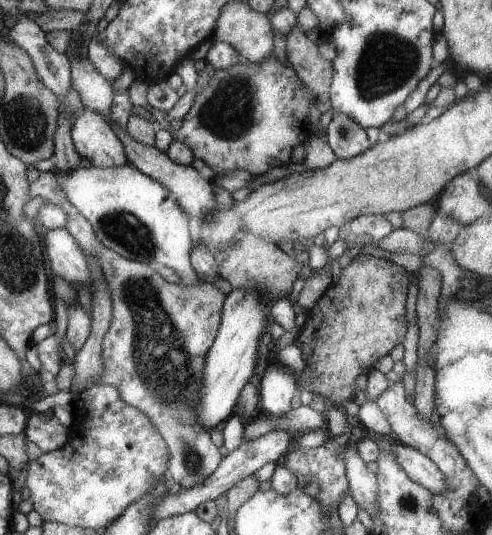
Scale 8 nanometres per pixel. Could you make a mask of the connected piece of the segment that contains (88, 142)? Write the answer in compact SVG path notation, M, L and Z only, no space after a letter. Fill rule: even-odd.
M83 108L83 114L73 123L71 138L78 156L86 158L92 166L122 167L129 164L128 155L111 125L97 111Z

